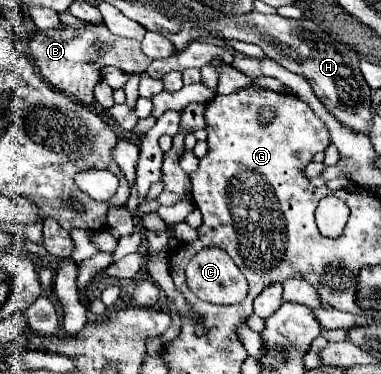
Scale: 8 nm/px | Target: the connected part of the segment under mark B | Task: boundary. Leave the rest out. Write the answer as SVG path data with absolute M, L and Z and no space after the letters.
M62 25L58 29L50 31L36 31L28 39L30 57L34 59L40 75L56 89L64 91L70 97L76 97L82 105L94 103L94 88L96 83L102 81L102 67L112 65L116 69L122 69L124 73L142 73L148 69L150 61L142 49L140 43L126 37L116 37L108 31L106 25L86 25L86 27L68 27Z

